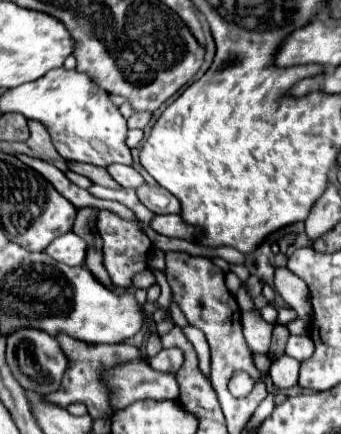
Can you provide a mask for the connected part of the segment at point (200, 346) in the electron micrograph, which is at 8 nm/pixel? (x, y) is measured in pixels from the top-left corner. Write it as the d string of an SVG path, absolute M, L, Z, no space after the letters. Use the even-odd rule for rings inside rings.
M186 326L186 328L182 328L182 330L184 330L186 338L188 338L188 340L194 344L194 348L196 348L200 372L208 378L208 376L210 376L210 348L208 348L206 336L204 336L200 330L196 330L194 326Z

